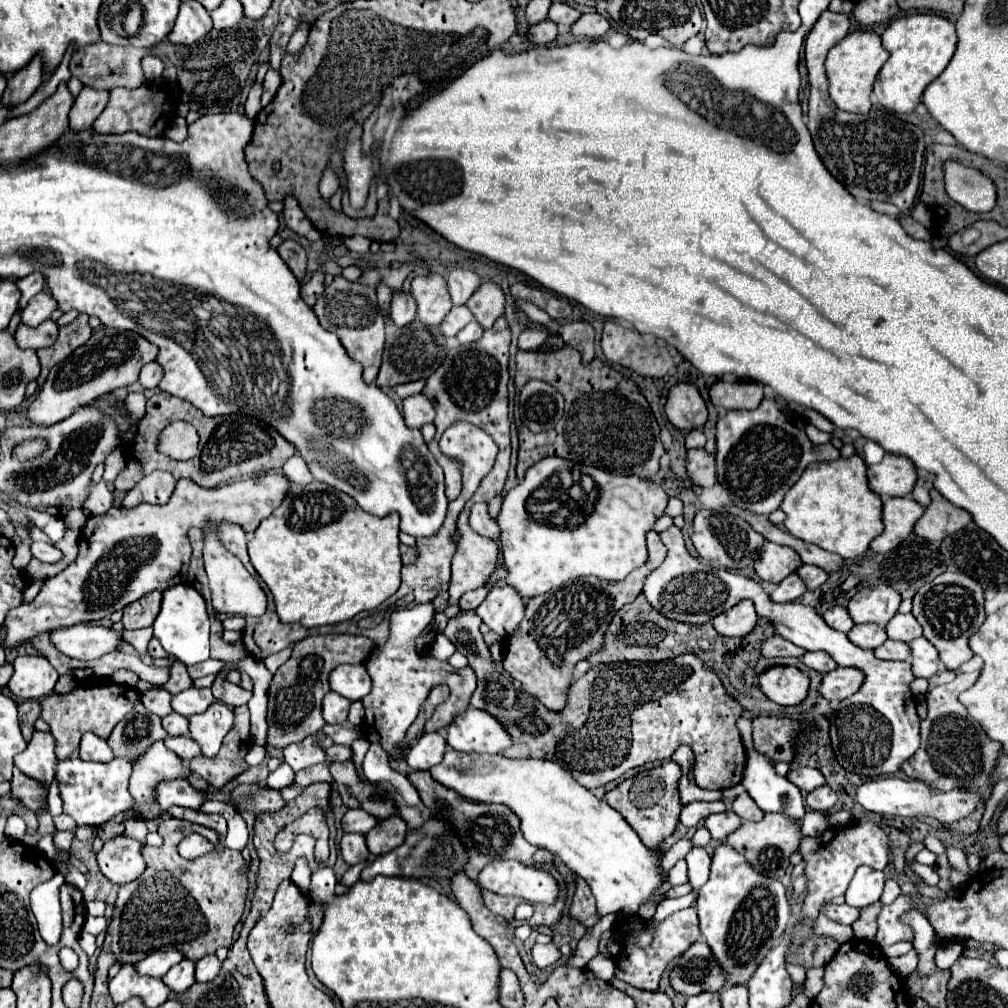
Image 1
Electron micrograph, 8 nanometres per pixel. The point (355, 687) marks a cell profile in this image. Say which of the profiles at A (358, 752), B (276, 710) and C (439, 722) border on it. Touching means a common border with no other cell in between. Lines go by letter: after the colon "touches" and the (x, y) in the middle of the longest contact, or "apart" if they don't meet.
A: apart
B: touches (340, 665)
C: touches (370, 680)

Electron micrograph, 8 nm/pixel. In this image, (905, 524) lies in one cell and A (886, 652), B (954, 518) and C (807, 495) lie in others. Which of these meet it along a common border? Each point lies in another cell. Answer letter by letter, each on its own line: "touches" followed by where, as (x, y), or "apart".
A: apart
B: touches (918, 519)
C: touches (881, 521)

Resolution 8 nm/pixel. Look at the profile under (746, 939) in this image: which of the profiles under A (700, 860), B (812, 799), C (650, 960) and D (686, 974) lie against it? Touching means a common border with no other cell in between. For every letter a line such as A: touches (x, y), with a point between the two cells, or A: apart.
A: touches (709, 874)
B: apart
C: touches (698, 920)
D: touches (716, 959)

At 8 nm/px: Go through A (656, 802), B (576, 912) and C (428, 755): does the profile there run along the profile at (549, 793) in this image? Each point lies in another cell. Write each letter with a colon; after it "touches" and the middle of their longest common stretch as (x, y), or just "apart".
A: touches (631, 827)
B: touches (591, 893)
C: touches (440, 761)

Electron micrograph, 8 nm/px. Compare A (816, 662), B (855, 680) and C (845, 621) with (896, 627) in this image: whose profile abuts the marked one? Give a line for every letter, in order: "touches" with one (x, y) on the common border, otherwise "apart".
A: apart
B: apart
C: apart

